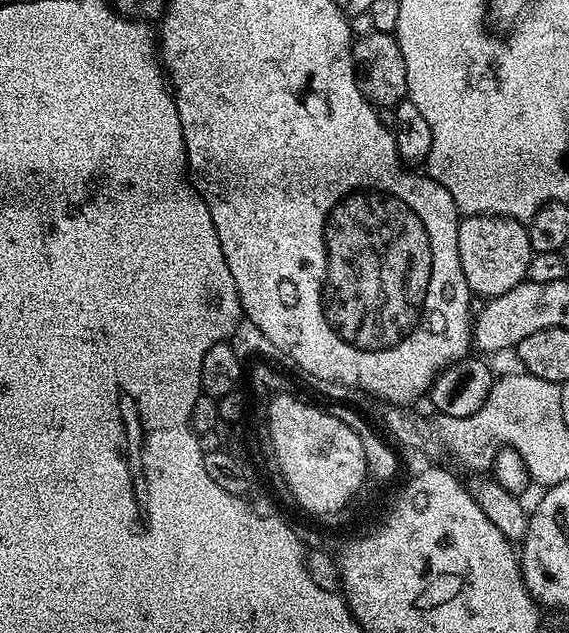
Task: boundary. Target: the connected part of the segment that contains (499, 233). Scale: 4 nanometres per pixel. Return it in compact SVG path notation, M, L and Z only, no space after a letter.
M468 215L459 222L460 265L464 269L464 281L468 281L475 296L483 295L483 300L492 300L527 278L535 252L526 228L525 222L506 219L503 215Z

